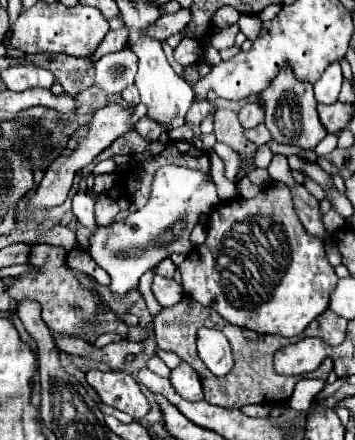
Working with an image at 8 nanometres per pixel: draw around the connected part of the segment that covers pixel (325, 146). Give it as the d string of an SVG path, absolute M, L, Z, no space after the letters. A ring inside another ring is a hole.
M327 135L327 137L315 147L315 153L317 153L317 155L327 155L327 153L331 153L335 147L337 147L337 135Z

